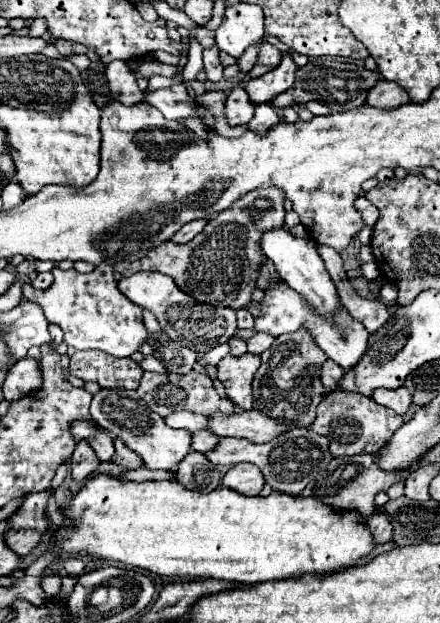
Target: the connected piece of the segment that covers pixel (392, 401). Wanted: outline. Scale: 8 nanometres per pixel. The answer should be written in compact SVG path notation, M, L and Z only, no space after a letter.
M398 387L398 389L394 389L394 391L376 389L374 395L372 395L372 399L378 401L382 407L394 409L398 415L406 415L406 411L408 411L410 405L412 405L412 397L410 397L410 393L408 393L404 387Z

